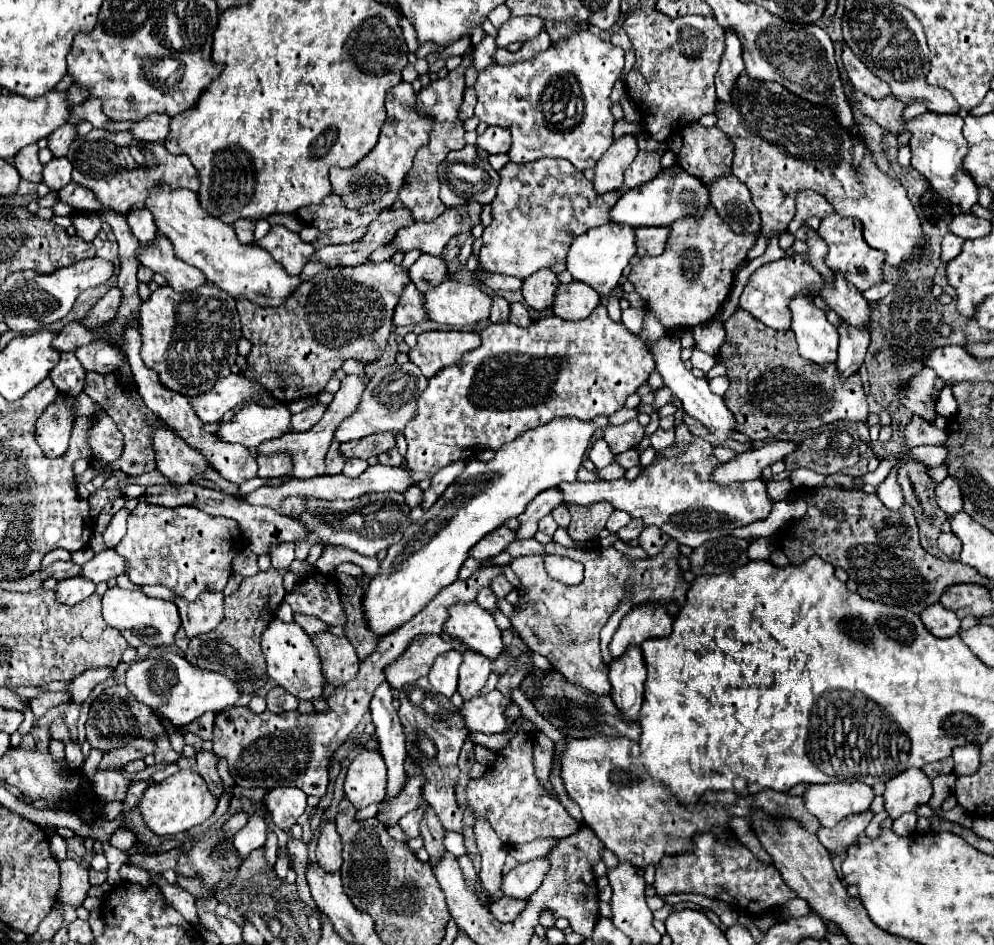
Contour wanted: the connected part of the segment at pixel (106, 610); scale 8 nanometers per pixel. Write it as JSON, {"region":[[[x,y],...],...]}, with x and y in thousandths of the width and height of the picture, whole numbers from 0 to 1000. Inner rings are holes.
{"region":[[[113,621],[103,632],[103,651],[111,663],[117,663],[123,674],[133,685],[151,683],[151,685],[169,685],[175,683],[175,672],[181,666],[181,653],[173,636],[147,632],[143,625],[127,625]]]}

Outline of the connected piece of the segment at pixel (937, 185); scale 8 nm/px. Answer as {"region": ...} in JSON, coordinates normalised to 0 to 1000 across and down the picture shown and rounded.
{"region":[[[928,120],[922,126],[913,128],[909,134],[918,139],[915,160],[918,160],[918,177],[926,181],[940,202],[958,217],[964,217],[968,225],[978,225],[978,219],[984,215],[984,198],[970,181],[968,168],[972,164],[972,149],[968,145],[970,126],[966,122],[944,122],[944,120]]]}

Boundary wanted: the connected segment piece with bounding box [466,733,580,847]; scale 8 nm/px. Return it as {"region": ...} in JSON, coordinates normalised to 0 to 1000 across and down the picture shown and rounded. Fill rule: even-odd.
{"region":[[[527,776],[517,780],[515,786],[499,799],[497,810],[493,810],[483,824],[475,824],[471,829],[469,850],[475,854],[477,865],[485,862],[493,869],[503,890],[511,896],[531,892],[541,886],[565,888],[584,875],[584,871],[571,862],[563,848],[557,846],[539,824],[535,784],[529,782]]]}

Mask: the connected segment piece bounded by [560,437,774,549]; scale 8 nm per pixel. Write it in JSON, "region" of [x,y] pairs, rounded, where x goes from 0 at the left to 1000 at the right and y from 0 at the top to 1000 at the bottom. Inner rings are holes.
{"region":[[[696,462],[688,475],[678,469],[672,473],[672,477],[662,477],[658,488],[648,494],[638,509],[624,505],[620,509],[602,511],[563,511],[563,517],[567,520],[567,532],[592,534],[600,530],[612,530],[620,539],[632,541],[636,547],[646,549],[650,556],[660,556],[676,570],[700,581],[712,570],[734,566],[734,562],[742,558],[771,549],[779,534],[767,507],[734,511],[728,515],[716,511],[716,498],[724,492],[716,475],[718,473],[714,467]]]}

